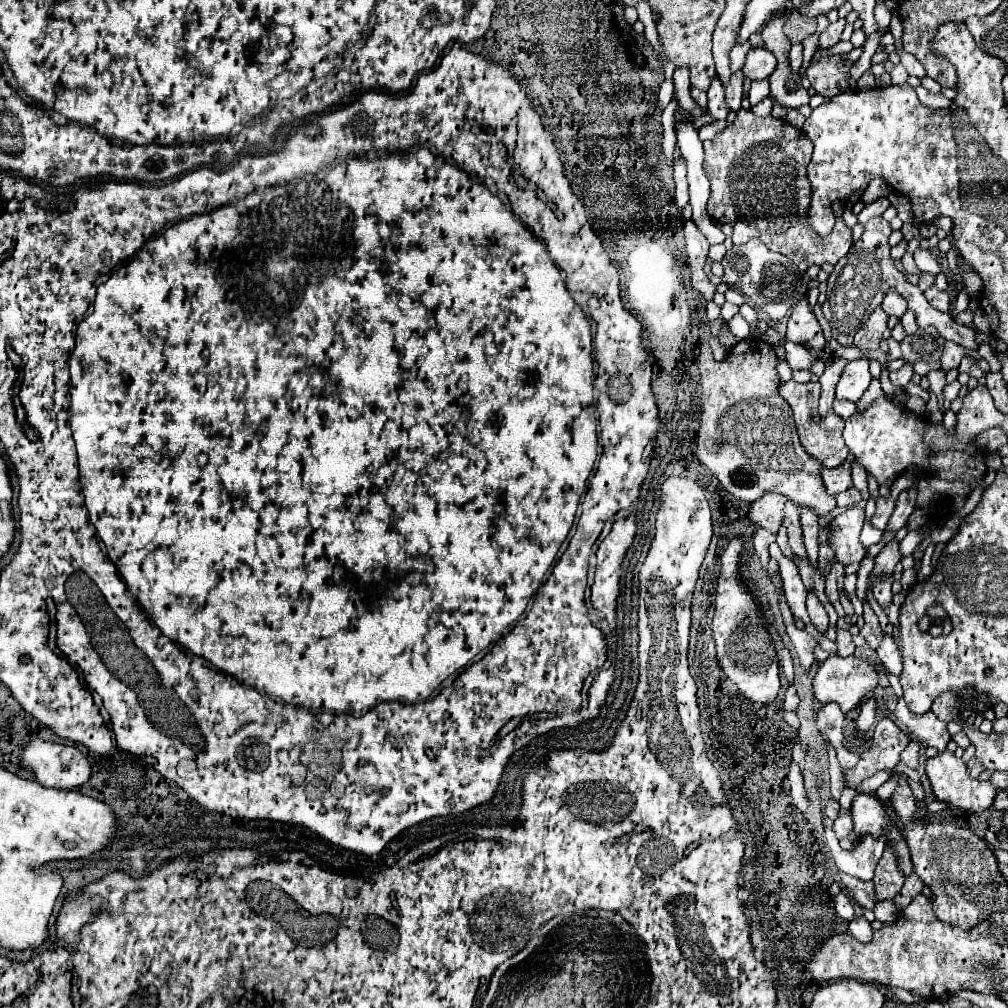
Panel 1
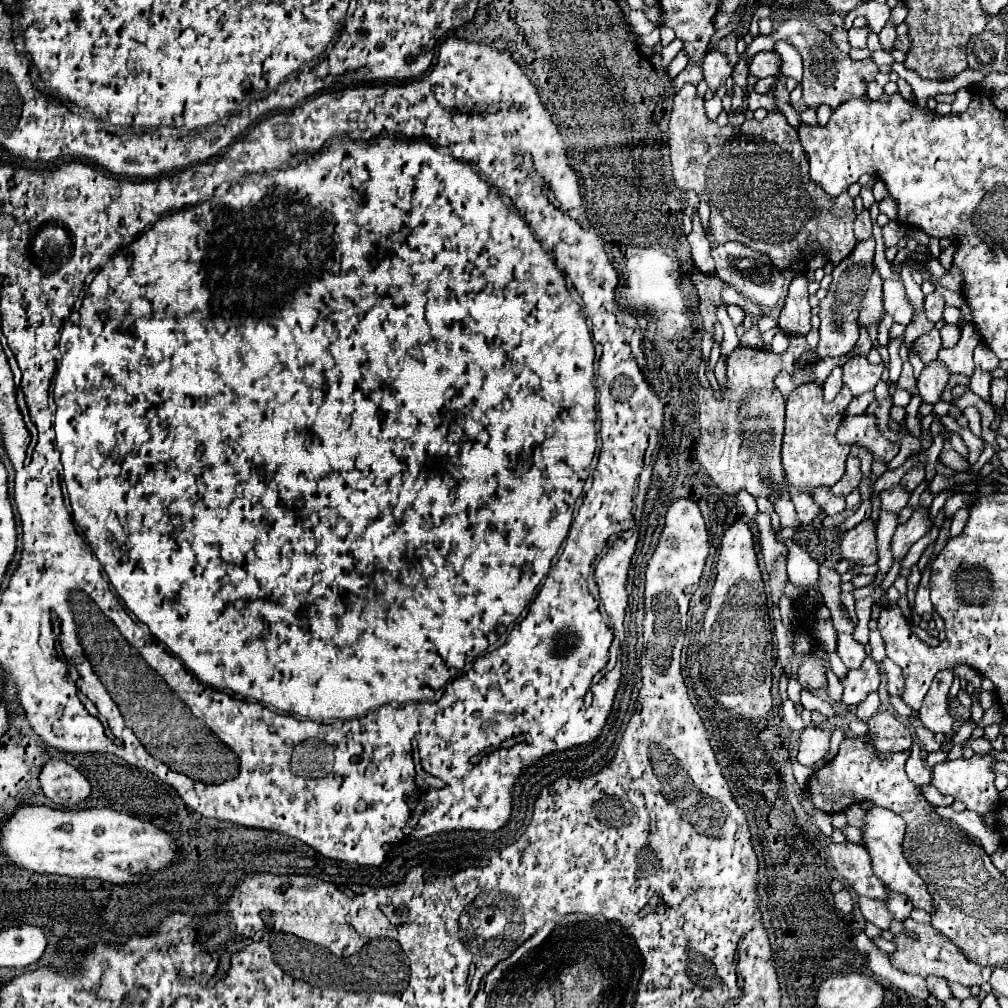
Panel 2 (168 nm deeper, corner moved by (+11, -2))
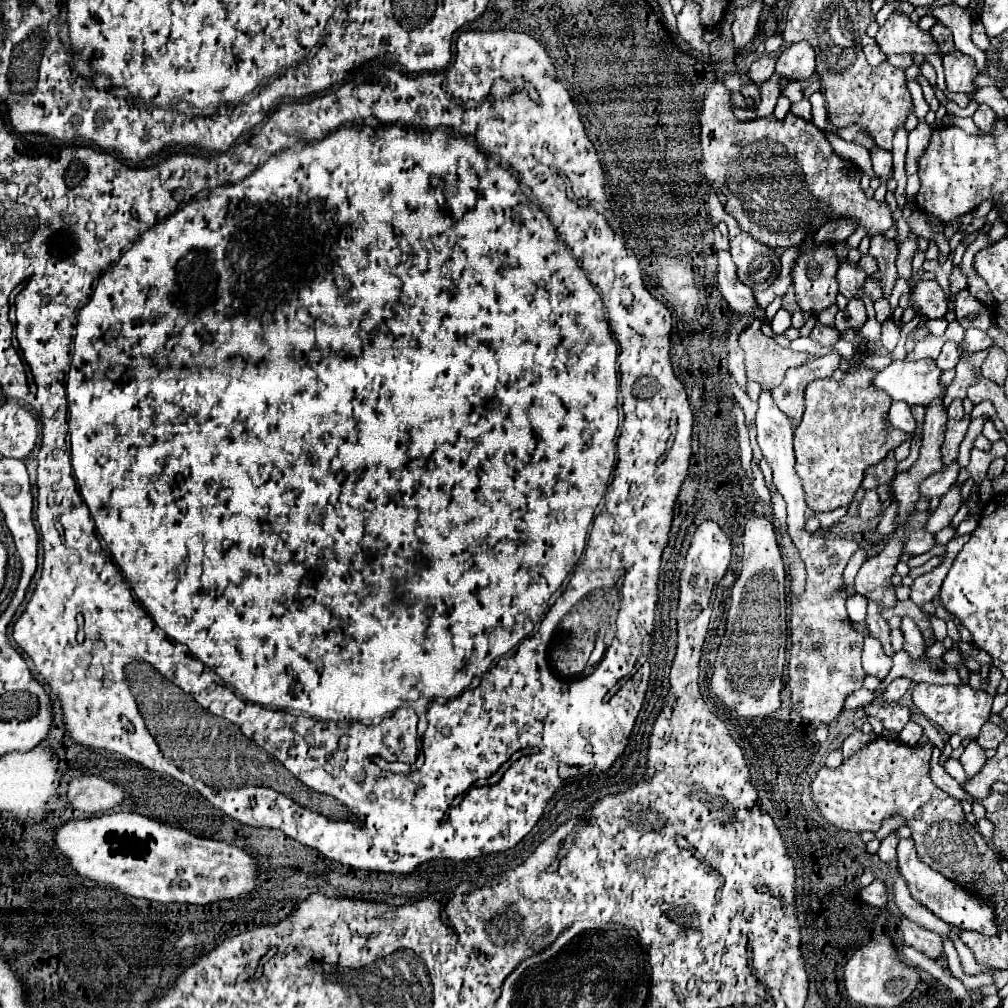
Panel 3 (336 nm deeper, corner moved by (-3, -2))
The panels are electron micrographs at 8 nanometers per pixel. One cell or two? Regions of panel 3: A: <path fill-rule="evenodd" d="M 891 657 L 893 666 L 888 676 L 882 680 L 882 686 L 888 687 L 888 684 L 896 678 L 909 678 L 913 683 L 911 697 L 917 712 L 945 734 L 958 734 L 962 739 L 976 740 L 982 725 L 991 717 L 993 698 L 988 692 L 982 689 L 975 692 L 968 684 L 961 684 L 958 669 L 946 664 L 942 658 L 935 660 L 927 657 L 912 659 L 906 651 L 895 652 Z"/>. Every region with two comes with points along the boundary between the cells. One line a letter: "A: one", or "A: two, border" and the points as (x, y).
A: two, border (913, 683), (937, 684), (960, 684)

